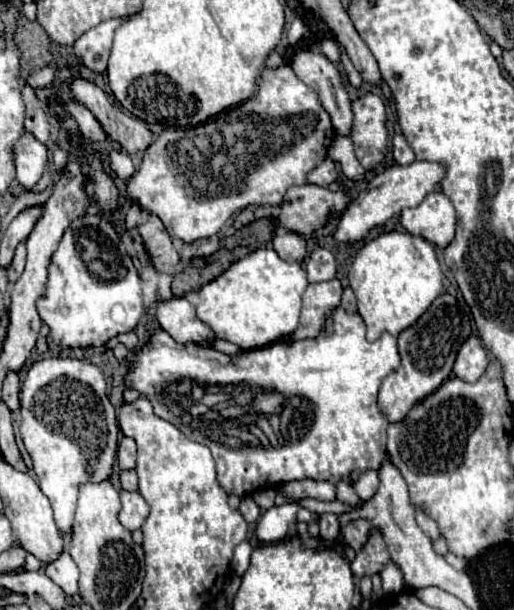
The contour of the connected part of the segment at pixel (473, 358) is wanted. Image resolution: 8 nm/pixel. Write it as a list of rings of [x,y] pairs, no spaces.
[[[470,336],[454,362],[454,374],[464,382],[476,382],[488,368],[488,356],[476,336]]]

